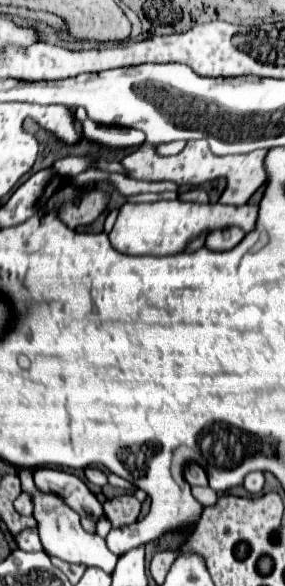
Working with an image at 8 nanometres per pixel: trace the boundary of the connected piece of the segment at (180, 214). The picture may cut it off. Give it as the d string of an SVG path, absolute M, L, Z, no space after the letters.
M155 201L155 203L125 203L119 209L117 221L109 233L111 245L125 255L177 255L185 245L195 239L201 231L211 233L213 229L223 229L237 225L245 233L255 227L257 205L229 207L221 203L185 203L185 201Z

